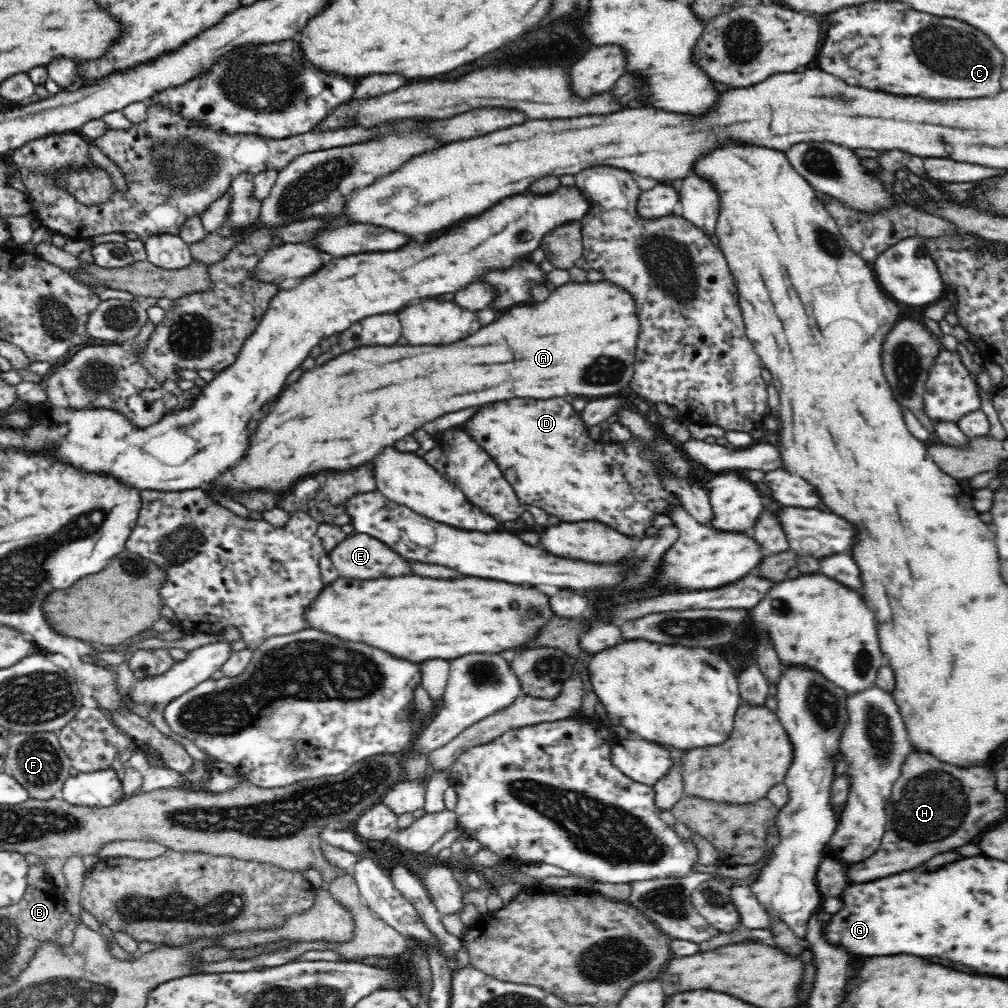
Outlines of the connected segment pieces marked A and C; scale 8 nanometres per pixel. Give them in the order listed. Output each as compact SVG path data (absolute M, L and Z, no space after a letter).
M584 281L573 282L556 288L544 302L538 302L536 306L520 306L520 308L512 308L510 312L506 312L502 318L498 318L496 322L492 322L490 326L478 330L474 336L468 336L464 340L458 340L456 344L446 344L446 346L432 346L432 348L416 348L416 346L364 346L364 348L356 348L350 350L348 354L342 354L334 360L330 360L326 366L306 372L304 378L294 386L294 390L286 390L274 410L260 422L258 432L252 436L252 446L250 446L250 456L242 460L242 464L232 470L230 474L226 474L222 478L220 486L238 486L238 490L246 488L272 488L276 490L276 494L284 492L284 488L288 488L296 478L306 476L310 472L316 470L344 470L352 466L360 466L368 461L374 460L375 456L386 446L396 444L398 440L402 440L408 434L413 435L416 430L420 430L424 424L428 424L430 420L440 418L446 412L460 412L462 408L474 408L474 406L482 406L488 402L500 402L500 400L510 400L510 398L560 398L560 396L568 396L568 394L578 394L578 396L590 397L608 397L615 396L619 390L626 387L632 380L635 371L636 362L636 346L638 346L638 338L640 338L640 314L636 308L636 300L632 300L632 294L624 287L620 288L618 284L606 281Z
M868 2L868 4L856 4L856 6L848 6L848 8L840 8L838 12L834 12L832 16L832 24L826 30L826 40L822 44L822 48L817 55L817 67L822 71L842 78L846 84L850 86L858 86L862 88L872 88L872 90L884 90L884 92L894 92L898 96L922 96L922 98L934 98L934 100L965 100L965 99L978 99L985 97L994 97L1000 95L1003 88L1000 82L1004 75L1001 69L1007 56L1004 55L993 44L993 41L980 29L955 18L936 16L927 12L920 12L912 8L904 2Z

